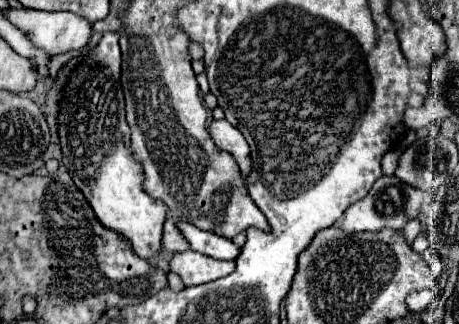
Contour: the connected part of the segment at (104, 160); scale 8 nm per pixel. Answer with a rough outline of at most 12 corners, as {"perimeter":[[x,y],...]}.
{"perimeter":[[119,32],[71,74],[63,166],[97,220],[149,260],[167,206],[143,190]]}

